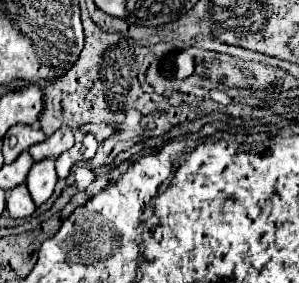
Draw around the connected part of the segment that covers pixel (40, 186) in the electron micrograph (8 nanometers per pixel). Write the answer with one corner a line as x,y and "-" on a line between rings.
44,159
44,161
32,165
28,179
26,179
26,187
28,187
36,207
40,207
42,203
46,203
50,199
50,195
54,193
56,181
58,181
58,175
54,171
52,159

